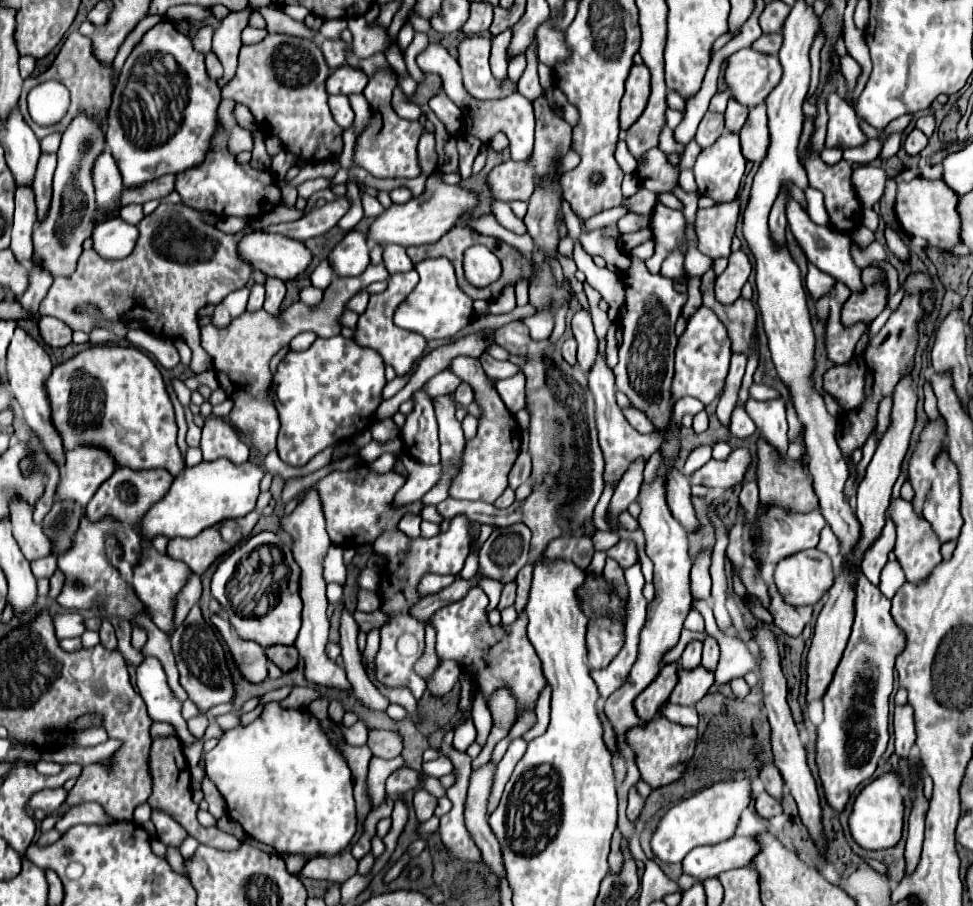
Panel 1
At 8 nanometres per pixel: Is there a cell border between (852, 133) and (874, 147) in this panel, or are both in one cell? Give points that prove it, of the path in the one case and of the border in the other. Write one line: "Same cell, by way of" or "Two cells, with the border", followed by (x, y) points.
Two cells, with the border (842, 151), (846, 149), (864, 147), (867, 143), (869, 143), (870, 140)

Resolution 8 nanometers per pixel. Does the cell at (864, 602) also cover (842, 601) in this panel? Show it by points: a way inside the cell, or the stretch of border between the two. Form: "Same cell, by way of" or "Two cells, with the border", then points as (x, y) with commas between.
Two cells, with the border (831, 680), (834, 679), (836, 668), (838, 668), (838, 664), (842, 660), (843, 651), (846, 649), (854, 621), (855, 573), (853, 573), (853, 568)

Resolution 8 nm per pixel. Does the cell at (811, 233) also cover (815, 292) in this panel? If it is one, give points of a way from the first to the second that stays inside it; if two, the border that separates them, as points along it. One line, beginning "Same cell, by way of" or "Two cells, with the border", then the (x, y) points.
Two cells, with the border (808, 261), (812, 262), (812, 264), (815, 264), (820, 270), (822, 270), (822, 272), (825, 272), (826, 274), (833, 276), (833, 279), (835, 279)

